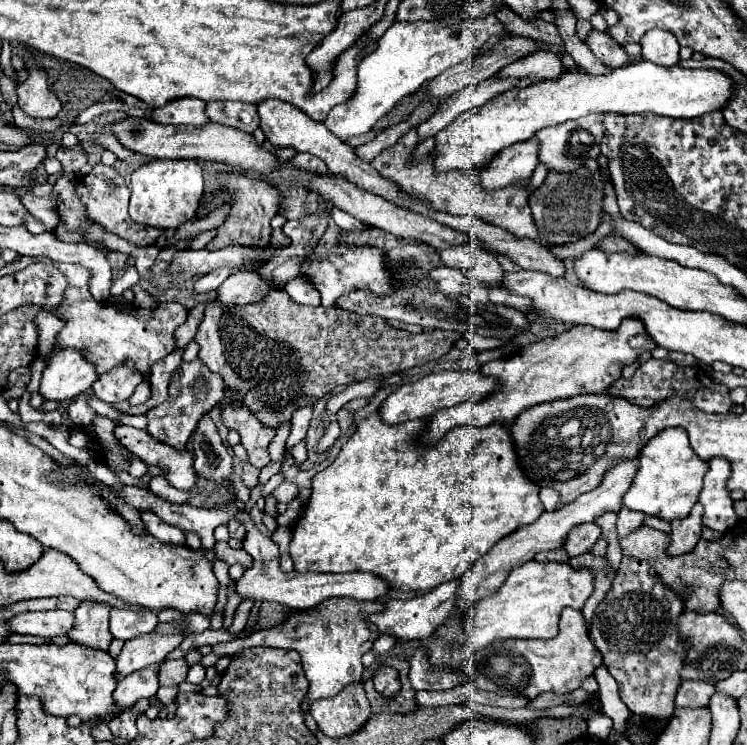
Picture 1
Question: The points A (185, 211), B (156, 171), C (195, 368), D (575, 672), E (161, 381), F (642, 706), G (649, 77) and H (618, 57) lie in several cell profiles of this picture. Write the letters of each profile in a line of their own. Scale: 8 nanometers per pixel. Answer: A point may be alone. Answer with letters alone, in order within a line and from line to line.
A B
C
D
E
F
G
H

